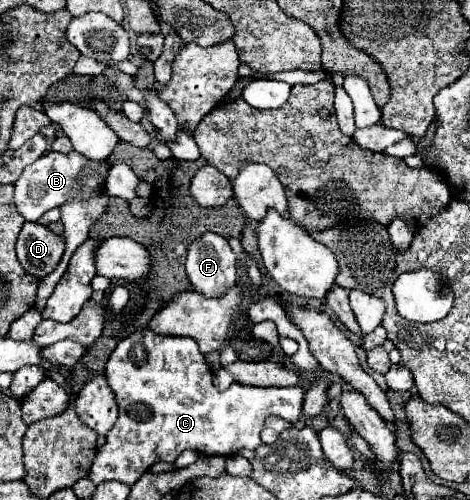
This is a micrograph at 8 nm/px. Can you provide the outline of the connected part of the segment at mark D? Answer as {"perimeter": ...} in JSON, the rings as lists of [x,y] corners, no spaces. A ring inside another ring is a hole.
{"perimeter":[[[24,223],[16,253],[26,273],[42,279],[54,271],[64,253],[64,239],[40,223]]]}

